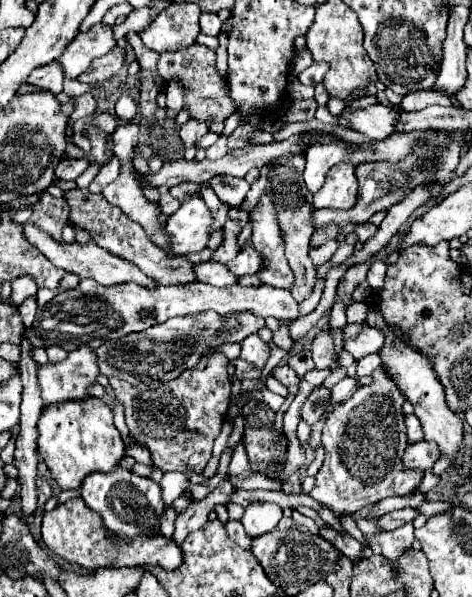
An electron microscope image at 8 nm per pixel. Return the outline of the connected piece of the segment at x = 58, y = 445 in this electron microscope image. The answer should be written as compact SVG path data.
M97 397L87 399L75 399L71 403L55 403L51 407L43 407L43 415L39 417L39 455L47 463L51 477L61 489L79 489L81 481L91 471L111 471L115 469L117 461L125 455L125 445L119 435L119 431L113 425L113 411L109 405Z

